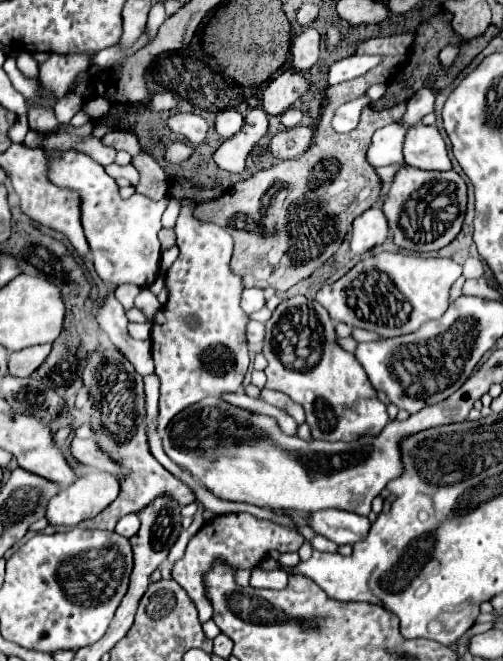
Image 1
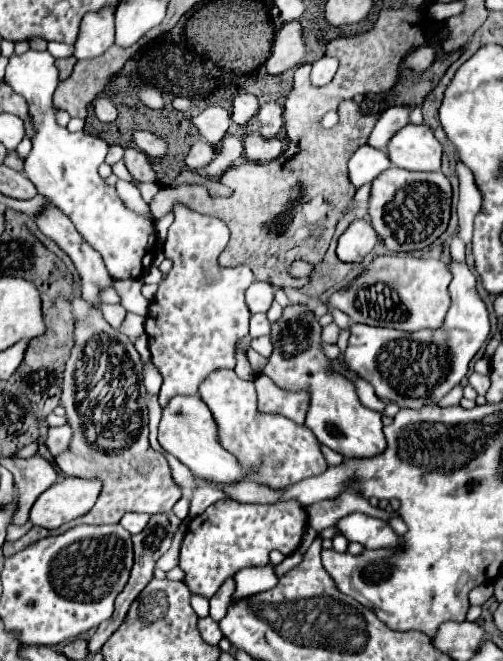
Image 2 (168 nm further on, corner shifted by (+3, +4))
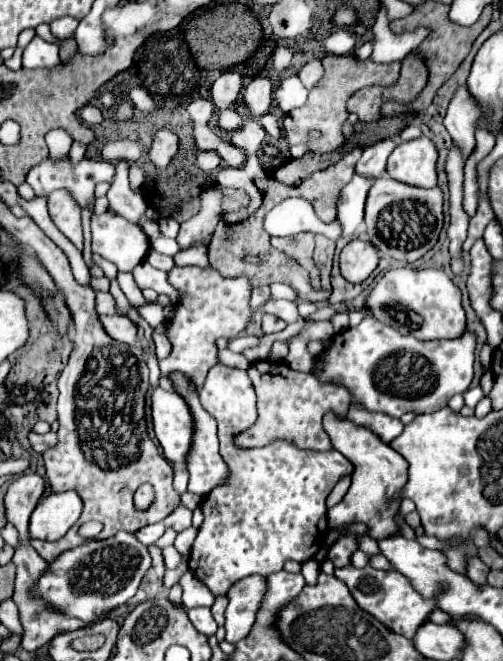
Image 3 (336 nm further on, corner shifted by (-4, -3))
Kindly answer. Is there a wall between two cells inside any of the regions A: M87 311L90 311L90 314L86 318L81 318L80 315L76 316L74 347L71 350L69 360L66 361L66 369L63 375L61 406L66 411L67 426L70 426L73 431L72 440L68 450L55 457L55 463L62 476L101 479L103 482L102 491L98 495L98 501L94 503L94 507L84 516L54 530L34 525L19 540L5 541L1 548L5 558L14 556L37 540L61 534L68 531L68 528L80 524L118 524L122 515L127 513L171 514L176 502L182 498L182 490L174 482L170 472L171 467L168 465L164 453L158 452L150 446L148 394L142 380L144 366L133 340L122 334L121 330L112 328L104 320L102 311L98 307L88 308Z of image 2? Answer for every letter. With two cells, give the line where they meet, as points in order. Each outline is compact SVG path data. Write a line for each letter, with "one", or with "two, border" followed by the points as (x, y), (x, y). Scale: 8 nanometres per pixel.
A: one

